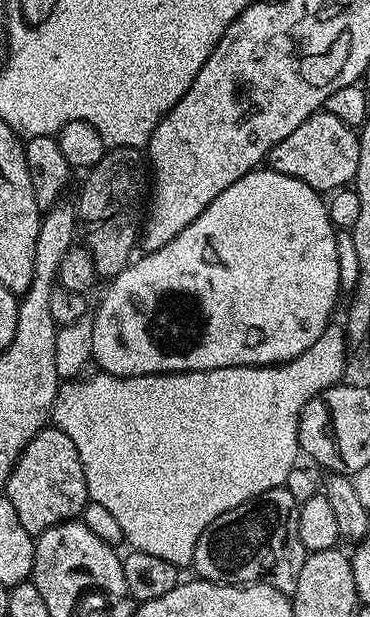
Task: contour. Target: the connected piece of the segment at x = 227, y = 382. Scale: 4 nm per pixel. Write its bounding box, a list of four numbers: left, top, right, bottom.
[51,323,349,567]

